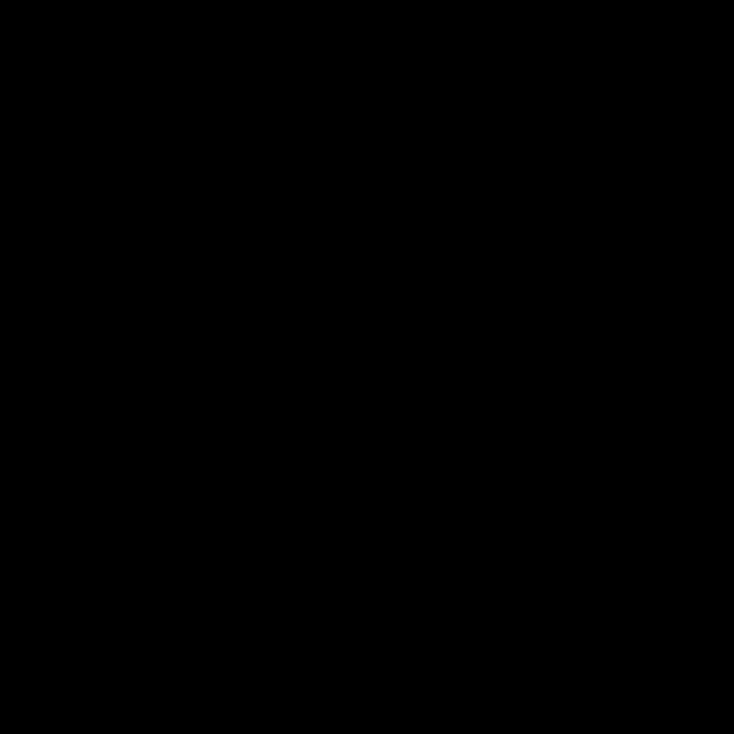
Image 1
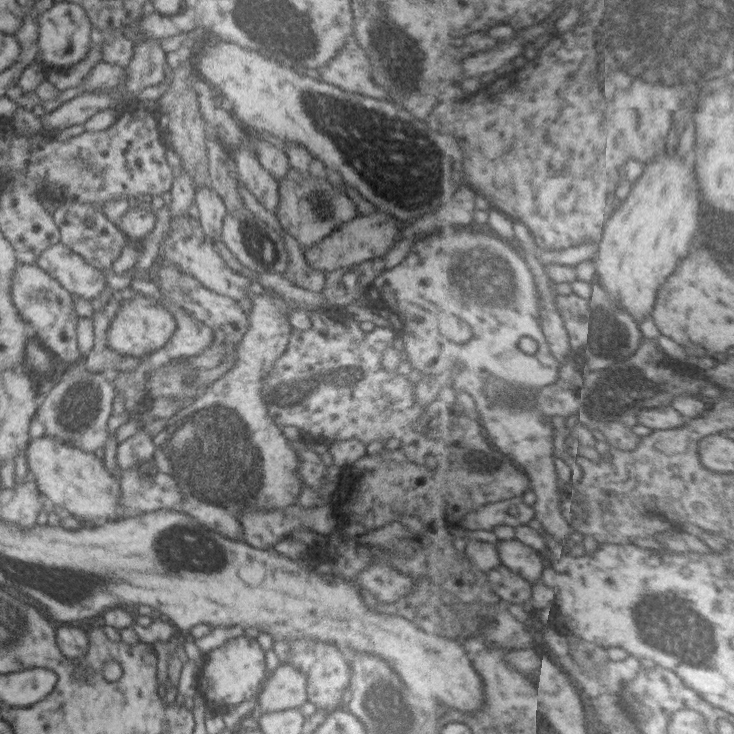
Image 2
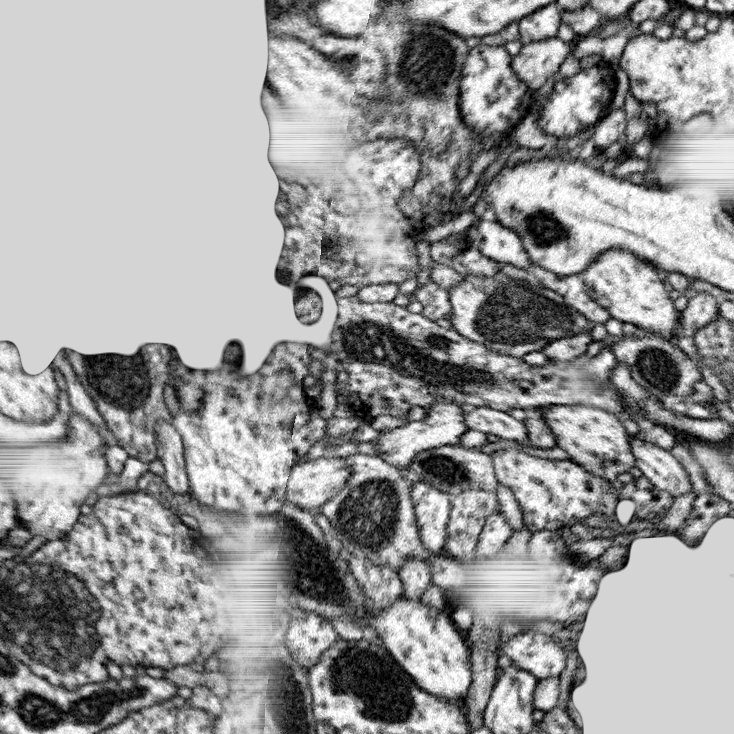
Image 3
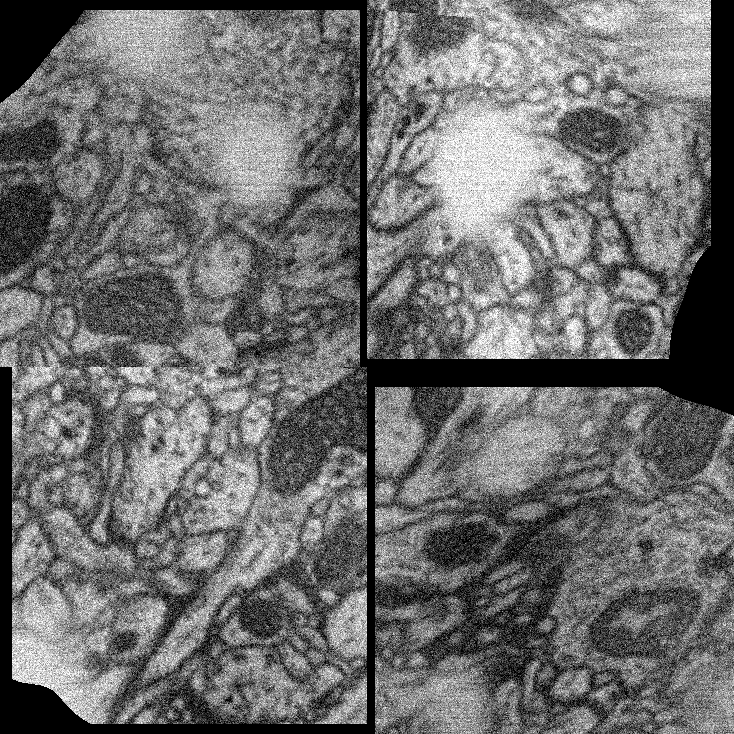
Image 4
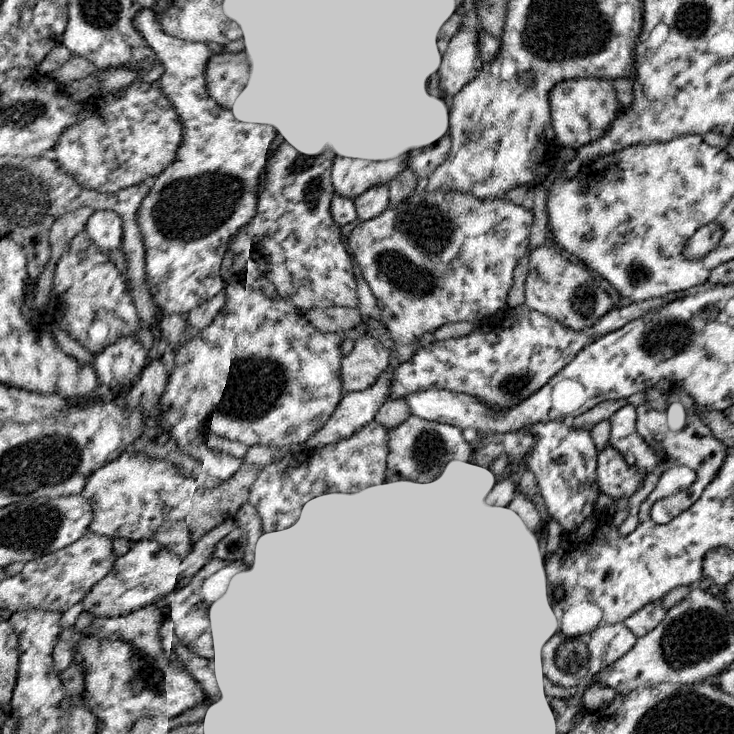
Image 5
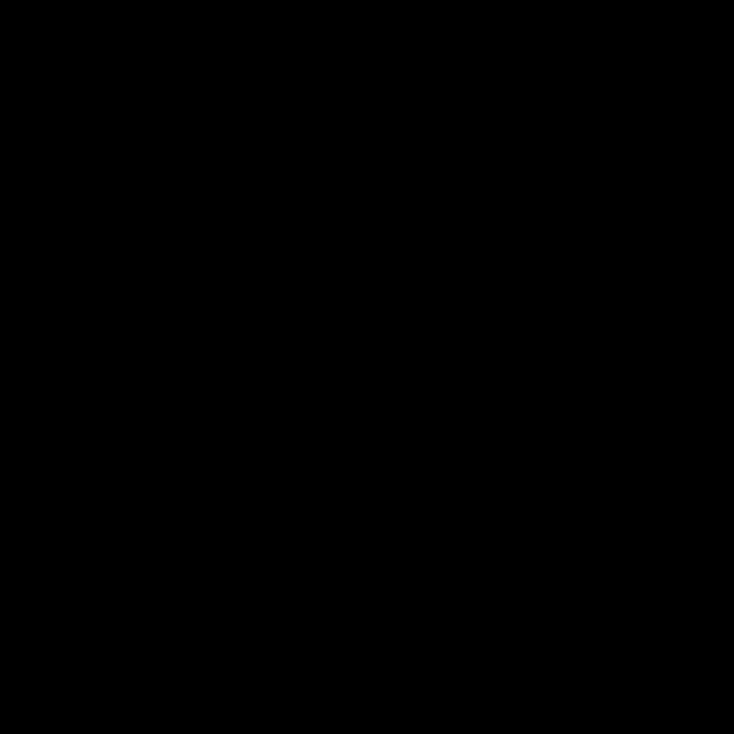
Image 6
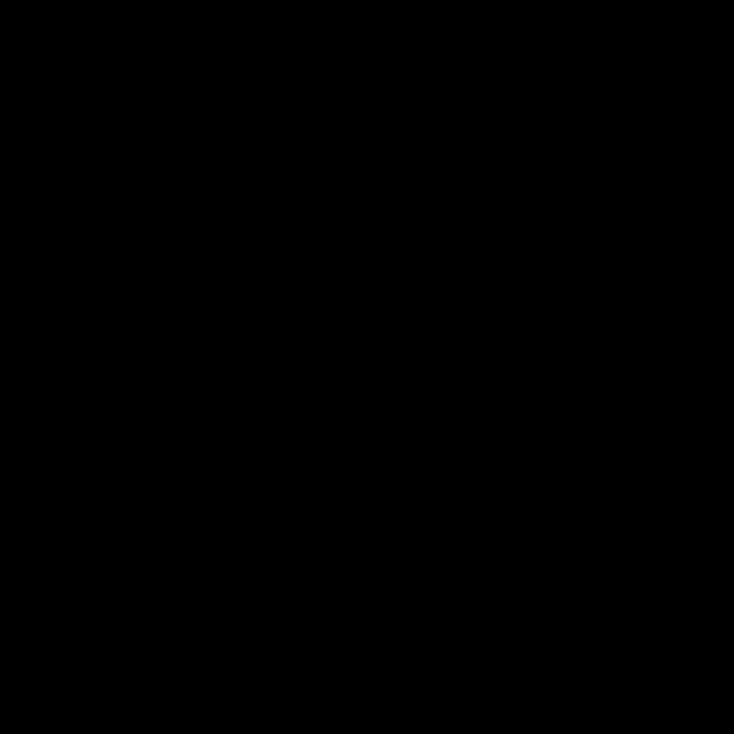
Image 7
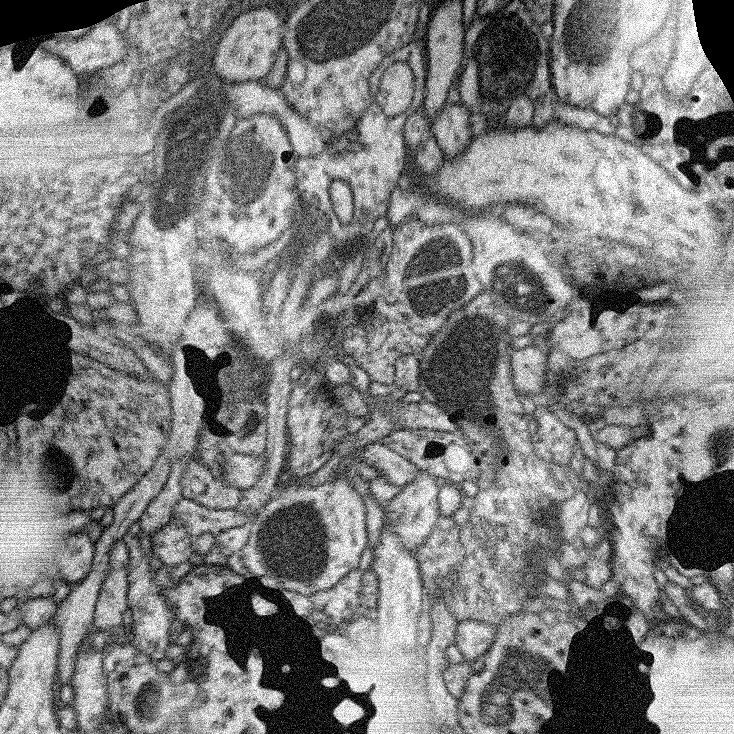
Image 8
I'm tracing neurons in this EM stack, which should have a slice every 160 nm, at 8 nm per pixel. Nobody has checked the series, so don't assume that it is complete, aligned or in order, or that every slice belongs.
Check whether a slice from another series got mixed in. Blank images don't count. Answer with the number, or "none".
5

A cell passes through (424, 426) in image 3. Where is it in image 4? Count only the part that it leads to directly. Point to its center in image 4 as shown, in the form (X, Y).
(207, 347)

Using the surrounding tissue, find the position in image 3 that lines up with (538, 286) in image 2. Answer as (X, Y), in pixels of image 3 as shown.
(168, 463)

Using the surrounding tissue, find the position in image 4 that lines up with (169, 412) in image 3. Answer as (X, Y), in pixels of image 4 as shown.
(395, 571)

